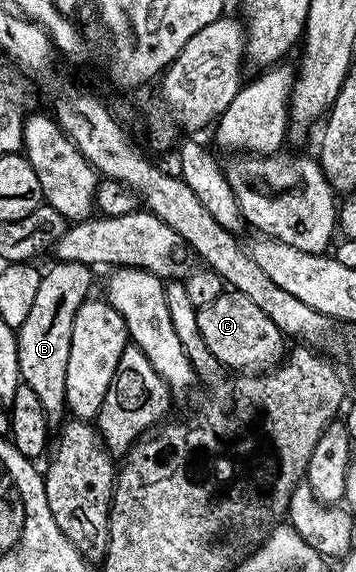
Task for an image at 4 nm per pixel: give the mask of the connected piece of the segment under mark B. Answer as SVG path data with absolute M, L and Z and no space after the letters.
M52 262L52 267L41 274L41 285L37 285L37 298L29 317L17 329L17 357L19 378L22 386L33 389L41 400L48 420L62 420L67 411L65 397L65 369L69 369L69 345L73 341L73 317L77 309L87 302L91 291L92 268L85 263Z

